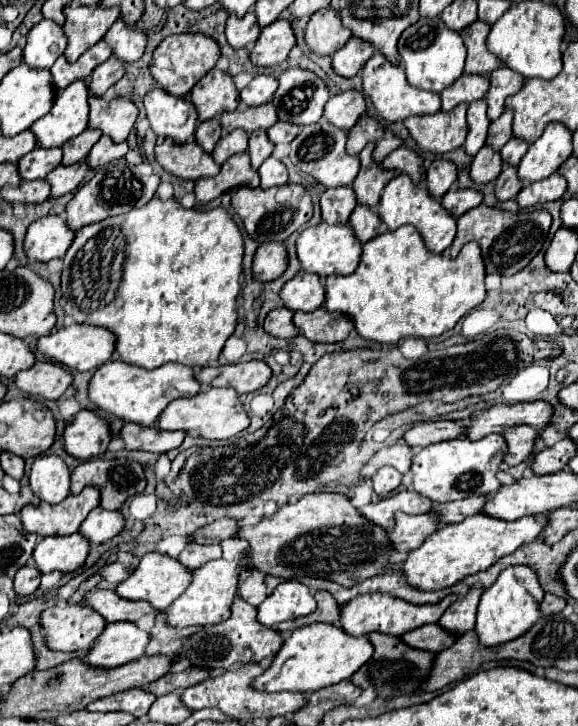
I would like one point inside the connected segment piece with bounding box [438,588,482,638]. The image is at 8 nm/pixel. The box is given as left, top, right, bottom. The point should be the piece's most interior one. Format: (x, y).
(460, 618)

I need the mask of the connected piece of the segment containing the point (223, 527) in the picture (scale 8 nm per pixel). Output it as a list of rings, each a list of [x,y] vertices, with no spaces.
[[[220,518],[204,528],[198,528],[194,534],[190,534],[190,540],[196,544],[220,544],[226,538],[232,538],[238,530],[238,524],[232,518]]]

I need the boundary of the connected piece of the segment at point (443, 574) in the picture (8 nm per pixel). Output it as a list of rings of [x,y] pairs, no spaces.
[[[474,514],[464,522],[438,528],[434,534],[430,534],[420,548],[408,554],[408,558],[400,566],[400,572],[406,578],[406,584],[416,590],[434,592],[454,586],[462,578],[490,568],[496,560],[500,560],[506,554],[512,554],[518,546],[526,542],[534,542],[542,532],[544,522],[546,522],[544,516],[528,516],[522,520],[506,522],[506,520],[490,520],[490,516]]]

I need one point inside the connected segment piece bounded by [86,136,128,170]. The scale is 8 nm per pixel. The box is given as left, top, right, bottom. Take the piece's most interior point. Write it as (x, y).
(104, 151)

